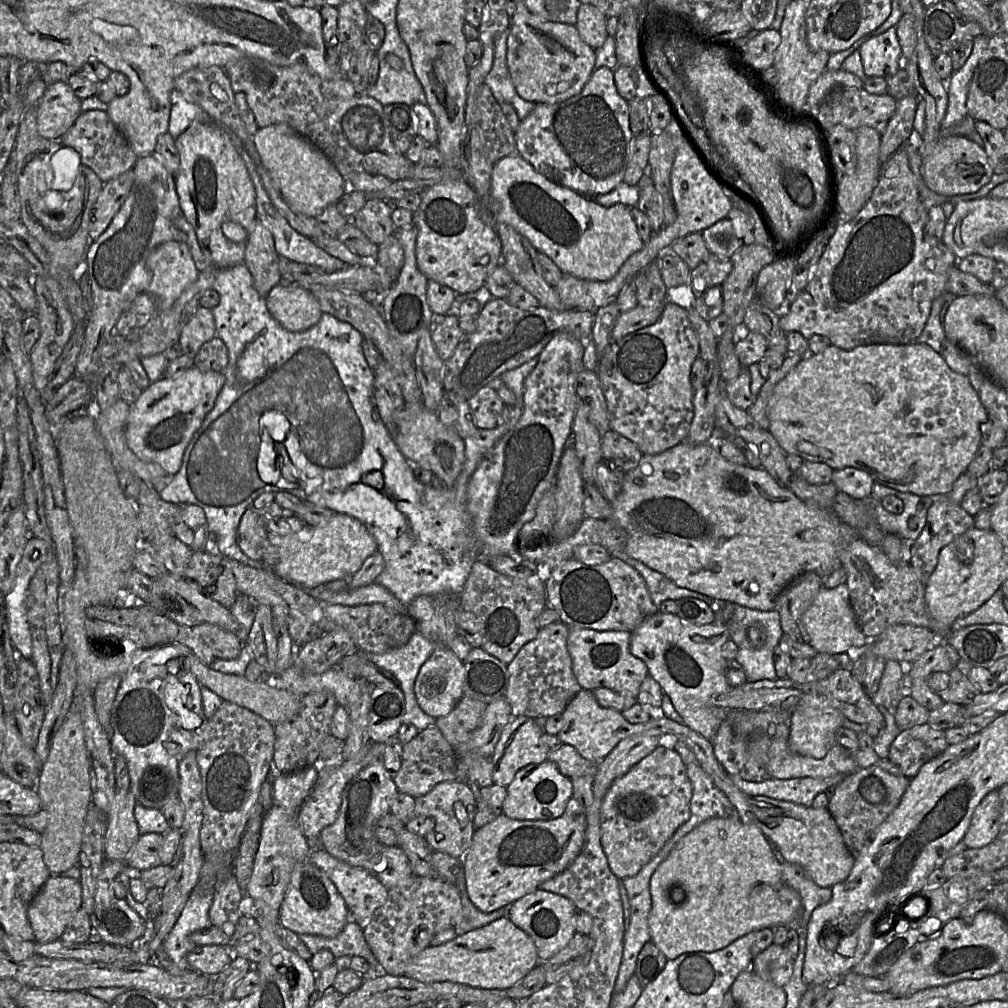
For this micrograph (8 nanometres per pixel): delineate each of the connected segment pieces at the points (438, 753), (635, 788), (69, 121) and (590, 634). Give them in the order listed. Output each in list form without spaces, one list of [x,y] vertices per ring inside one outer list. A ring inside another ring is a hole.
[[[435,725],[419,731],[399,749],[401,767],[393,778],[398,792],[417,798],[430,792],[439,783],[457,779],[458,755]]]
[[[663,745],[612,783],[601,804],[601,845],[610,870],[619,880],[635,876],[690,818],[692,791],[685,763],[677,752]]]
[[[67,81],[48,85],[37,106],[38,133],[46,139],[60,139],[82,113],[81,100]]]
[[[569,627],[567,649],[573,674],[580,687],[590,691],[609,688],[636,699],[640,685],[649,672],[646,664],[630,652],[630,639],[630,631],[596,631]]]

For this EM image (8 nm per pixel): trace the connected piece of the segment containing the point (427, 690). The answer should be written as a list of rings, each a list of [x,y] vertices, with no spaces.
[[[437,646],[421,666],[415,679],[414,692],[421,709],[428,715],[439,718],[448,715],[463,697],[463,661],[446,646]]]

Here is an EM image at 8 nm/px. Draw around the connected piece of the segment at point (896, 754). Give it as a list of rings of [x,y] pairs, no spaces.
[[[928,723],[916,725],[899,731],[889,748],[888,760],[900,769],[902,775],[911,779],[926,762],[940,755],[948,746],[943,730],[934,729]]]

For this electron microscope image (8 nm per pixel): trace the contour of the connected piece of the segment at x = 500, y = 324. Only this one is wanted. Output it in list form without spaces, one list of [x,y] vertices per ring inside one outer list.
[[[493,297],[484,305],[477,315],[475,331],[465,334],[455,348],[452,356],[444,361],[444,391],[454,392],[466,400],[469,400],[494,378],[500,377],[506,371],[515,369],[532,358],[537,357],[557,333],[568,332],[583,342],[591,339],[594,320],[594,312],[590,311],[557,311],[541,305],[532,310],[522,310],[509,304],[506,299]]]

